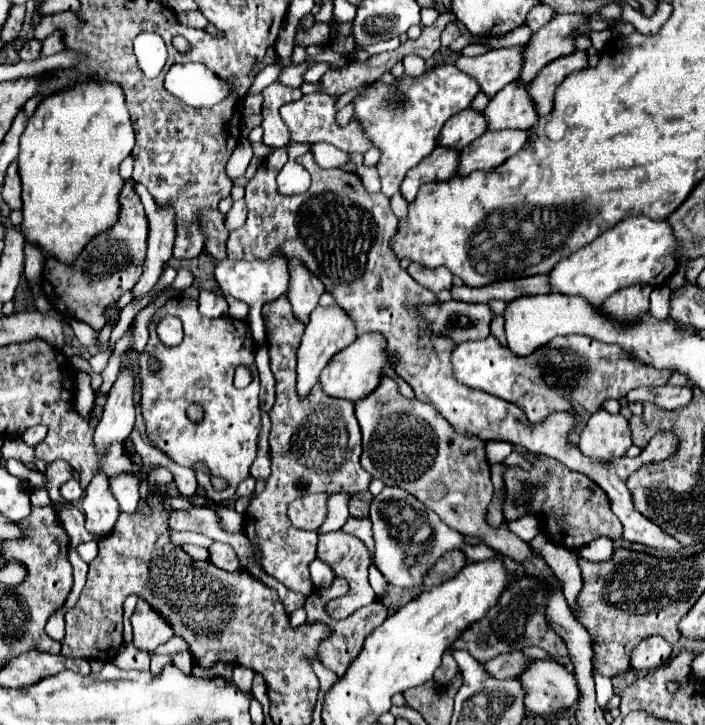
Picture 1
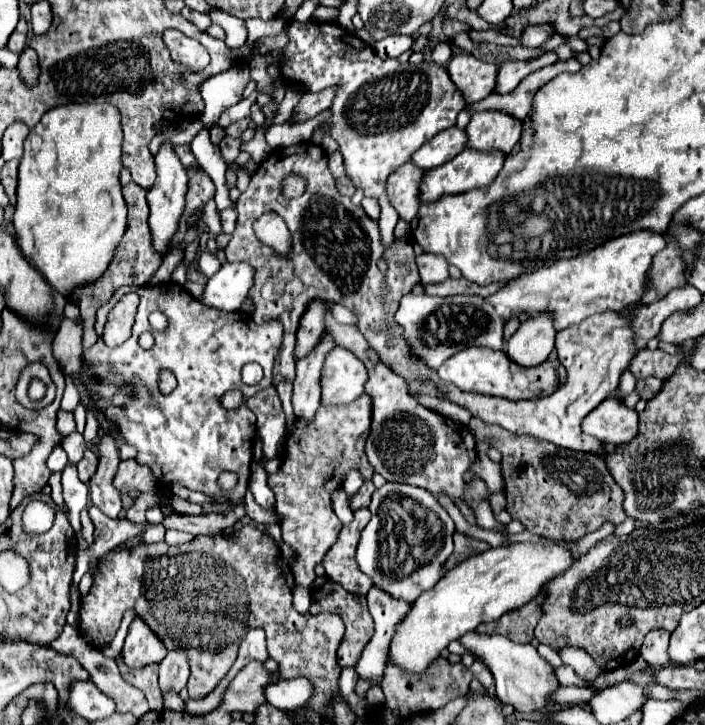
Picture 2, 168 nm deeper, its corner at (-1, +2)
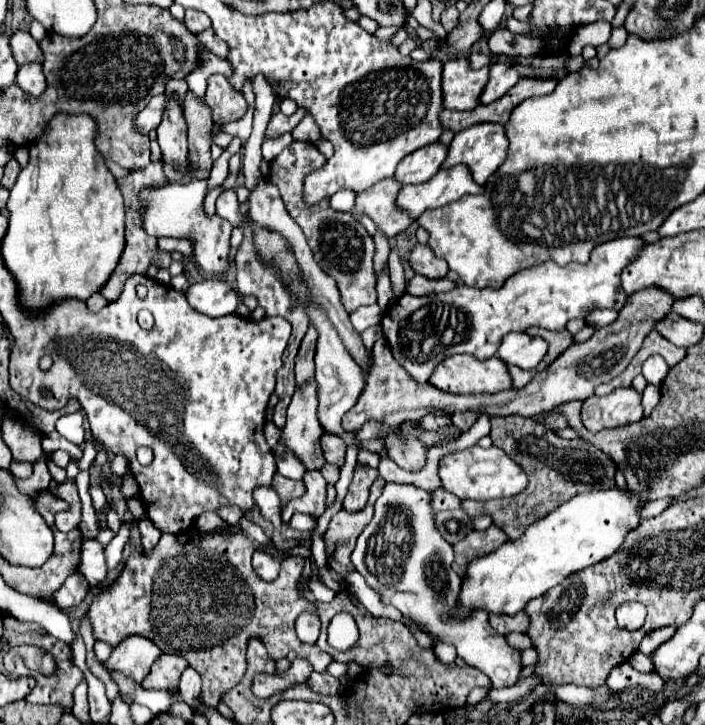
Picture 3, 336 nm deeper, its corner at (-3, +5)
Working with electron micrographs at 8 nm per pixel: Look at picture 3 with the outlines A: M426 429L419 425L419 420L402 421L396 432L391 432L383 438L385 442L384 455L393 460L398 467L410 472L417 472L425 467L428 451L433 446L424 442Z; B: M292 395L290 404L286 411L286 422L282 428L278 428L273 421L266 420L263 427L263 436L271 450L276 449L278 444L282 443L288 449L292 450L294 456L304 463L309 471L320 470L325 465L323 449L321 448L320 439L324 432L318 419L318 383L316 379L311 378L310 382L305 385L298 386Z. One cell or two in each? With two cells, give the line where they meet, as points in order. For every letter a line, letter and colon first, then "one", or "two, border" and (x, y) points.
A: one
B: one

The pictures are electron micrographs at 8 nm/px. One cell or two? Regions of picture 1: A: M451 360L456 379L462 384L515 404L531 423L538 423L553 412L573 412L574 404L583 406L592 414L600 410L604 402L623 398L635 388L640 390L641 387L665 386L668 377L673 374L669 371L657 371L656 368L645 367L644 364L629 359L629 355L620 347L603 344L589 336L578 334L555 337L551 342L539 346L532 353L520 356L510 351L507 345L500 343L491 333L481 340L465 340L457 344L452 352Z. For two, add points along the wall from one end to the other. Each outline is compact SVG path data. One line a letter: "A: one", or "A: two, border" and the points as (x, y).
A: one

